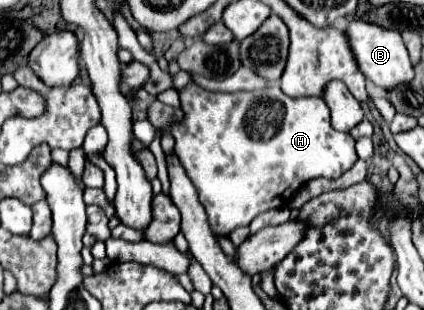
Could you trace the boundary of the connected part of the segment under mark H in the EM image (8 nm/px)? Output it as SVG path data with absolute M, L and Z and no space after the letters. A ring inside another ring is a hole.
M192 83L192 85L184 87L184 89L180 89L180 107L182 107L182 111L184 111L184 119L182 119L182 121L172 123L172 127L168 127L168 129L156 129L156 127L154 127L152 123L148 123L148 121L134 121L134 135L136 135L144 145L150 145L152 139L154 139L158 133L164 133L164 131L172 133L172 137L174 137L174 141L176 141L174 153L176 153L176 157L180 159L182 167L186 169L186 175L190 177L190 181L194 183L194 187L196 187L196 191L198 191L198 199L200 199L200 203L202 203L204 209L206 209L208 223L210 223L210 227L212 227L214 233L224 235L224 237L226 237L232 229L242 227L242 225L248 225L258 213L264 213L264 211L268 211L268 209L272 209L272 207L286 207L286 205L290 205L292 197L296 195L296 191L298 191L306 181L316 179L316 177L336 179L336 177L340 177L344 171L348 171L348 169L356 163L356 159L358 159L358 157L356 157L356 151L354 151L354 139L350 137L350 133L336 131L336 129L332 127L332 123L330 123L330 109L328 109L328 105L326 105L320 97L296 97L296 99L292 99L292 97L284 95L280 87L270 85L270 87L266 87L264 91L256 93L256 103L254 103L254 93L252 93L252 91L240 91L240 93L212 93L212 91L206 91L206 89L202 89L202 87L198 87L198 85Z

